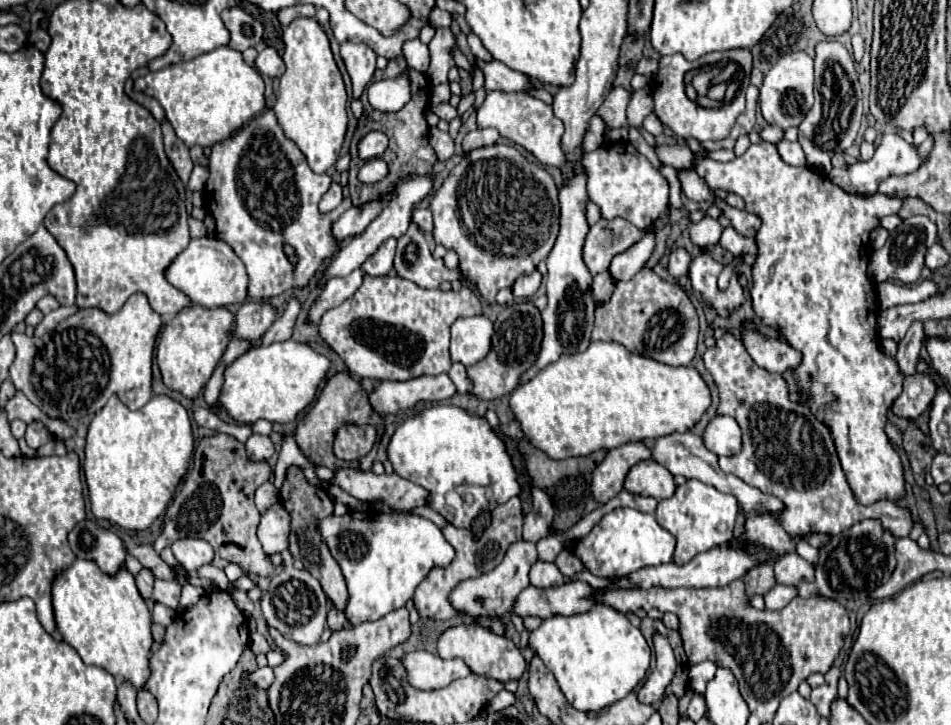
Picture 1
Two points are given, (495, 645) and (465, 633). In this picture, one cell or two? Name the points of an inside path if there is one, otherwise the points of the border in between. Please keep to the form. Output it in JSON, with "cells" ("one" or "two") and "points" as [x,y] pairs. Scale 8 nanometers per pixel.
{"cells":"one","points":[[491,654]]}

